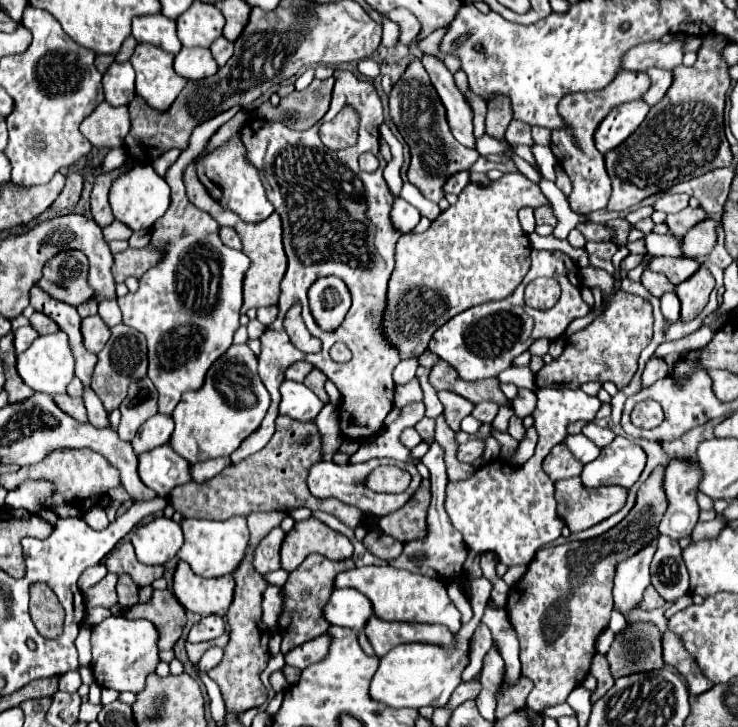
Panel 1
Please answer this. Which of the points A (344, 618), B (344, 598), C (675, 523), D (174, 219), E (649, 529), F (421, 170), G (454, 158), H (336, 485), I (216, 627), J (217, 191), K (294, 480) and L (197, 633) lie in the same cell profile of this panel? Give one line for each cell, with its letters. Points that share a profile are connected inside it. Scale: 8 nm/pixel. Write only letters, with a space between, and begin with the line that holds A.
A B
C
D
E
F G
H
I L
J
K

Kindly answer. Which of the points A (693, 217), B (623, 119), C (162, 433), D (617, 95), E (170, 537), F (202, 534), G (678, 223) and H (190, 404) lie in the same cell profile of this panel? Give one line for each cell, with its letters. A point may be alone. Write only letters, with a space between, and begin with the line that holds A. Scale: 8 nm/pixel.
A G
B
C
D
E
F
H

